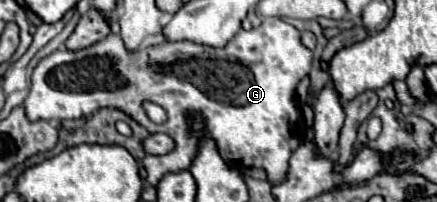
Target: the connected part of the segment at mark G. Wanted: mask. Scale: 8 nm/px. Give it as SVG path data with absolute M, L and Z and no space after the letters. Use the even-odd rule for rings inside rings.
M263 17L263 23L255 29L241 29L225 47L213 49L197 43L169 43L151 45L139 53L125 51L119 35L109 35L103 41L81 49L81 51L55 51L39 61L31 75L31 89L23 101L25 115L29 121L63 121L63 119L81 119L93 115L101 107L115 107L131 115L139 125L149 133L167 133L175 139L177 147L169 155L157 157L147 155L141 163L147 171L145 183L157 185L165 173L175 173L189 169L191 161L197 157L199 137L209 137L217 143L219 155L223 161L237 169L245 171L249 167L259 167L267 173L271 185L279 185L287 179L289 159L293 151L303 143L303 115L299 111L299 99L295 89L303 77L309 75L313 63L313 51L301 43L301 31L285 23L279 17ZM153 101L167 111L167 121L157 125L143 111L141 103ZM203 117L203 129L193 131L189 119Z

